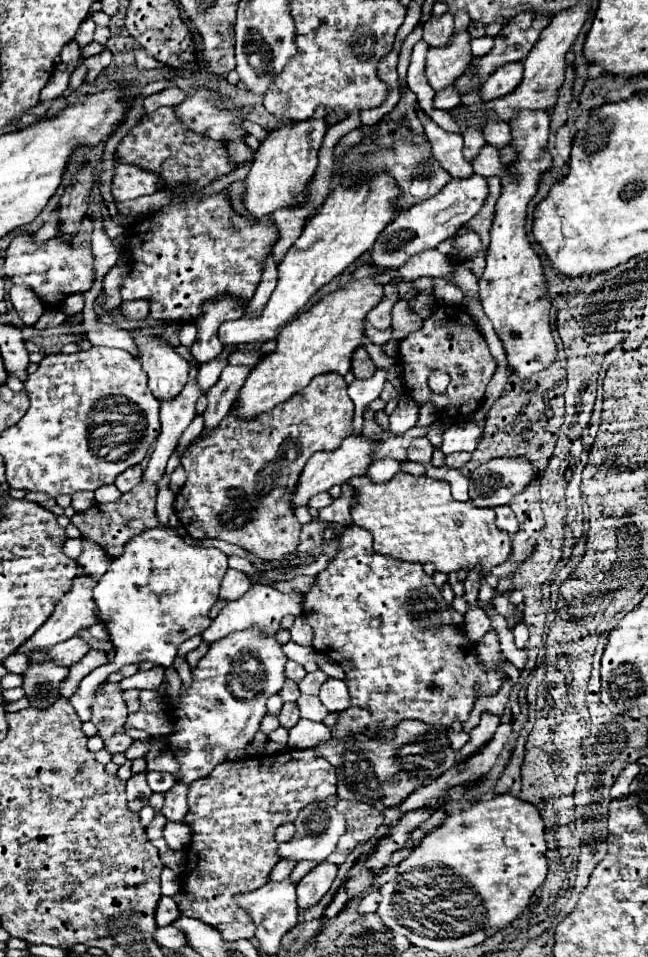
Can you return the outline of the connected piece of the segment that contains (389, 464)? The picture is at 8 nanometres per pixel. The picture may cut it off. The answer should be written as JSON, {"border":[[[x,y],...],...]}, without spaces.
{"border":[[[382,458],[378,462],[372,462],[372,466],[368,468],[366,476],[373,482],[378,484],[384,484],[388,482],[400,468],[398,468],[398,460],[392,460],[392,458]]]}

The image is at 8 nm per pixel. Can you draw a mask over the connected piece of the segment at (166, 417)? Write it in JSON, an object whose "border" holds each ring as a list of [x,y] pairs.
{"border":[[[190,380],[180,396],[172,400],[160,400],[160,434],[154,444],[154,452],[150,454],[148,468],[144,470],[144,480],[160,482],[166,462],[172,456],[182,432],[196,417],[196,400],[200,398],[200,390],[196,380]]]}

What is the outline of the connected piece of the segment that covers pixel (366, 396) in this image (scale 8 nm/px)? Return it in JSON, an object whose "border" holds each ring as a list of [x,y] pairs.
{"border":[[[377,368],[376,374],[366,380],[355,379],[348,386],[348,394],[356,404],[354,410],[354,434],[358,436],[362,432],[362,410],[370,400],[376,400],[384,388],[384,382],[387,381],[387,373],[384,369]]]}

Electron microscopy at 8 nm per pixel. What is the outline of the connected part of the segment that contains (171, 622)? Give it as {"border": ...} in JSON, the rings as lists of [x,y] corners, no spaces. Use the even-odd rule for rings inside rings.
{"border":[[[156,526],[124,544],[124,552],[112,558],[110,568],[94,586],[94,602],[100,612],[102,624],[108,628],[110,640],[114,638],[116,655],[112,662],[104,664],[85,676],[75,695],[69,699],[82,722],[91,718],[91,705],[95,692],[102,686],[106,676],[120,670],[126,664],[152,662],[164,668],[174,664],[178,646],[202,634],[210,624],[210,608],[218,600],[220,582],[228,570],[228,556],[216,548],[188,546],[174,528]],[[164,572],[176,580],[178,588],[174,594],[158,596],[148,588],[152,574]]]}

